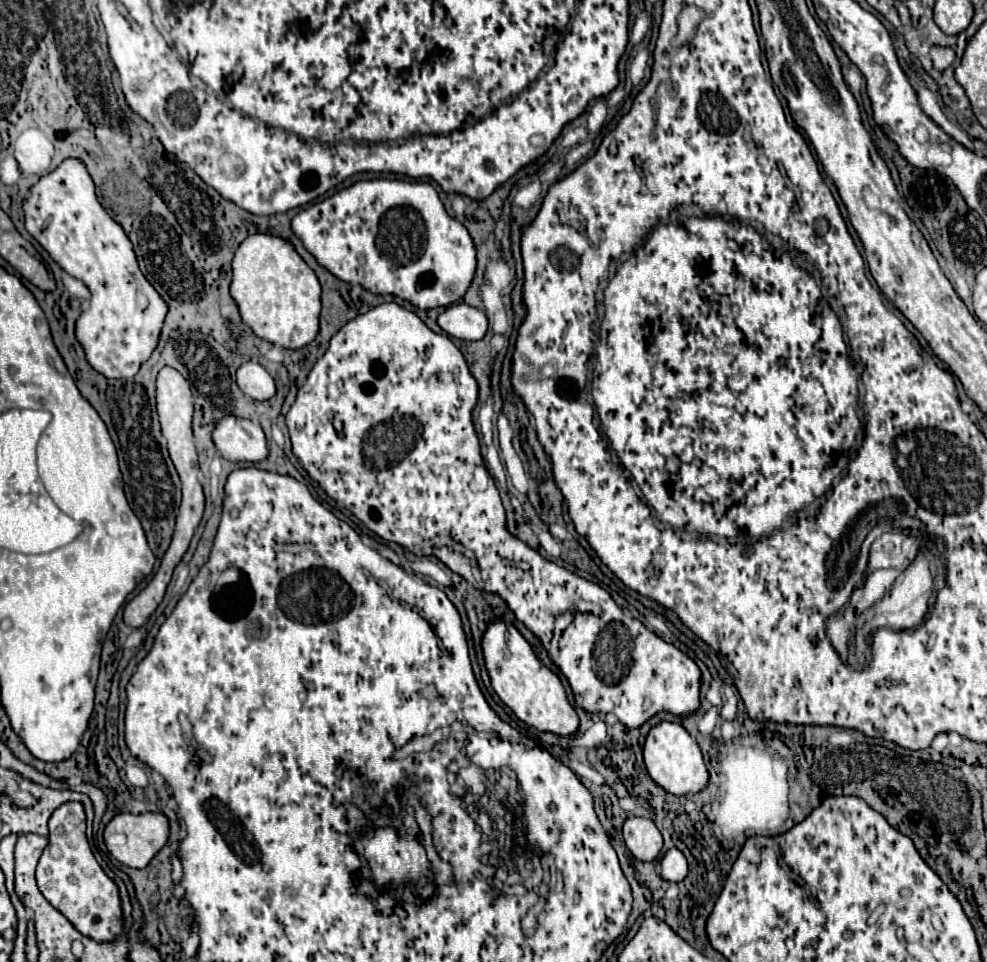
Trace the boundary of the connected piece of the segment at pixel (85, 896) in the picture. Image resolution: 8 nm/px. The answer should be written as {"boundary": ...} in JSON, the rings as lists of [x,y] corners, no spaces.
{"boundary":[[[78,802],[62,804],[50,818],[50,844],[46,846],[38,868],[36,880],[44,898],[62,912],[76,930],[98,942],[114,940],[122,930],[122,910],[116,884],[104,874],[94,860],[86,840],[86,816]]]}

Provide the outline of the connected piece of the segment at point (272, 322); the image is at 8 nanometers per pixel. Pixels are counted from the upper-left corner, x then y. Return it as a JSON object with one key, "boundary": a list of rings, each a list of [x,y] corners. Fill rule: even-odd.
{"boundary":[[[268,234],[248,236],[236,250],[232,272],[230,296],[238,304],[242,320],[258,338],[288,350],[300,350],[316,338],[320,284],[316,274],[286,240]]]}

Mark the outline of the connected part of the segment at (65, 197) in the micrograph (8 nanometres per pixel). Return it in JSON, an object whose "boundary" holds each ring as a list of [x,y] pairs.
{"boundary":[[[64,160],[54,172],[42,176],[32,188],[30,194],[24,198],[24,226],[32,238],[50,254],[50,258],[66,270],[70,276],[82,280],[90,290],[90,304],[84,314],[76,320],[76,338],[84,348],[88,364],[106,378],[132,378],[140,364],[150,358],[154,352],[160,330],[168,312],[166,302],[158,296],[158,292],[150,286],[150,282],[142,276],[134,248],[124,234],[122,226],[116,224],[110,214],[100,206],[94,182],[80,160]]]}

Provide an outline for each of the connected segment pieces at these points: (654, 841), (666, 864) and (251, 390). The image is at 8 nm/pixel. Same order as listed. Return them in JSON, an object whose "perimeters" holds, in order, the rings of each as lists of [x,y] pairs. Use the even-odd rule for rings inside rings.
{"perimeters":[[[[628,818],[624,822],[624,842],[632,856],[640,862],[652,862],[658,858],[664,840],[660,830],[650,818]]],[[[672,848],[664,854],[664,858],[660,862],[660,868],[662,868],[660,876],[668,882],[682,882],[688,874],[688,862],[678,848]]],[[[244,362],[236,370],[236,384],[246,396],[254,400],[268,400],[276,394],[272,376],[258,362]]]]}

